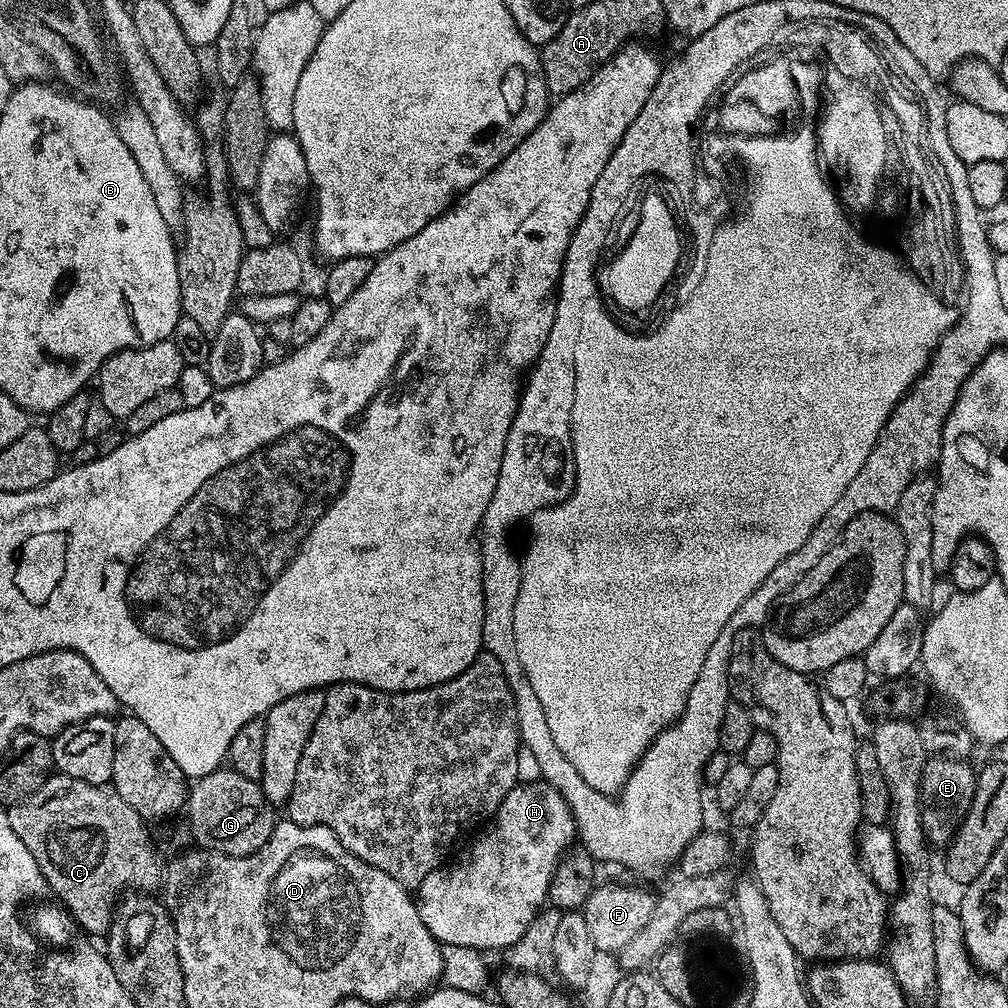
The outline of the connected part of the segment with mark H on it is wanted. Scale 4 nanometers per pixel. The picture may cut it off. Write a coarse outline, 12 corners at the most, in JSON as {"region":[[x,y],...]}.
{"region":[[517,783],[492,829],[415,897],[441,945],[507,950],[577,839],[570,806]]}

